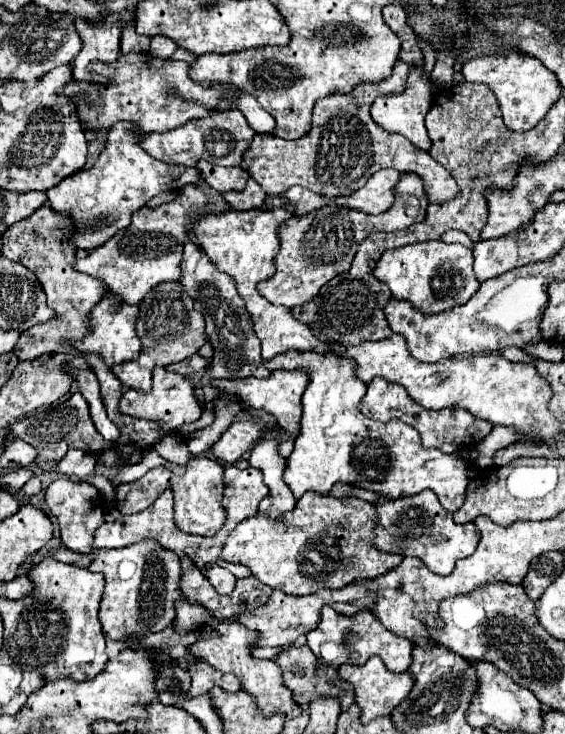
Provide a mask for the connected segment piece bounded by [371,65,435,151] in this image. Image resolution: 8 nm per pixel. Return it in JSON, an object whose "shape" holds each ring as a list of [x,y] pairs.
{"shape":[[[415,65],[409,71],[409,79],[407,79],[405,91],[399,93],[399,95],[381,95],[381,97],[377,97],[373,101],[373,105],[371,105],[371,115],[373,115],[373,121],[377,125],[381,125],[383,129],[407,137],[421,151],[429,151],[431,149],[431,139],[429,139],[427,129],[425,129],[425,115],[429,113],[433,103],[435,103],[435,99],[433,99],[433,85],[425,77],[423,67]]]}

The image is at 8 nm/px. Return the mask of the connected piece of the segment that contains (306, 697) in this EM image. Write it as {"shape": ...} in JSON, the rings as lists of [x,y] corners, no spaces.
{"shape":[[[303,645],[303,647],[285,647],[281,653],[275,655],[273,659],[283,673],[283,685],[293,693],[293,701],[297,705],[309,705],[311,701],[319,697],[335,697],[341,703],[341,711],[345,713],[353,705],[353,687],[347,681],[337,681],[337,673],[333,667],[325,667],[315,653]]]}

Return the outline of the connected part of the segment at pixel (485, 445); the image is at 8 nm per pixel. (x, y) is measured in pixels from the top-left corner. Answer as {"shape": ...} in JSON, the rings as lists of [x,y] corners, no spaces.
{"shape":[[[495,425],[493,431],[477,445],[479,449],[479,459],[477,459],[477,465],[481,469],[491,469],[493,467],[493,453],[499,451],[501,447],[507,447],[515,441],[521,441],[523,435],[519,431],[515,431],[513,427],[505,427],[505,425]]]}

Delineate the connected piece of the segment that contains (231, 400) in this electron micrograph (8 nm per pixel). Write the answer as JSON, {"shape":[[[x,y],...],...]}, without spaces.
{"shape":[[[295,369],[295,371],[271,371],[271,375],[267,379],[257,379],[257,377],[247,377],[247,379],[235,379],[235,381],[223,381],[223,379],[215,379],[213,387],[217,387],[221,391],[221,397],[215,399],[217,411],[215,411],[215,421],[195,433],[185,435],[185,443],[189,447],[189,451],[193,455],[199,455],[203,451],[207,451],[219,437],[221,433],[233,423],[235,415],[241,413],[239,401],[253,407],[253,409],[263,409],[269,411],[271,415],[277,417],[277,423],[283,427],[283,431],[291,437],[299,437],[301,433],[301,395],[309,385],[309,373],[303,369]]]}

